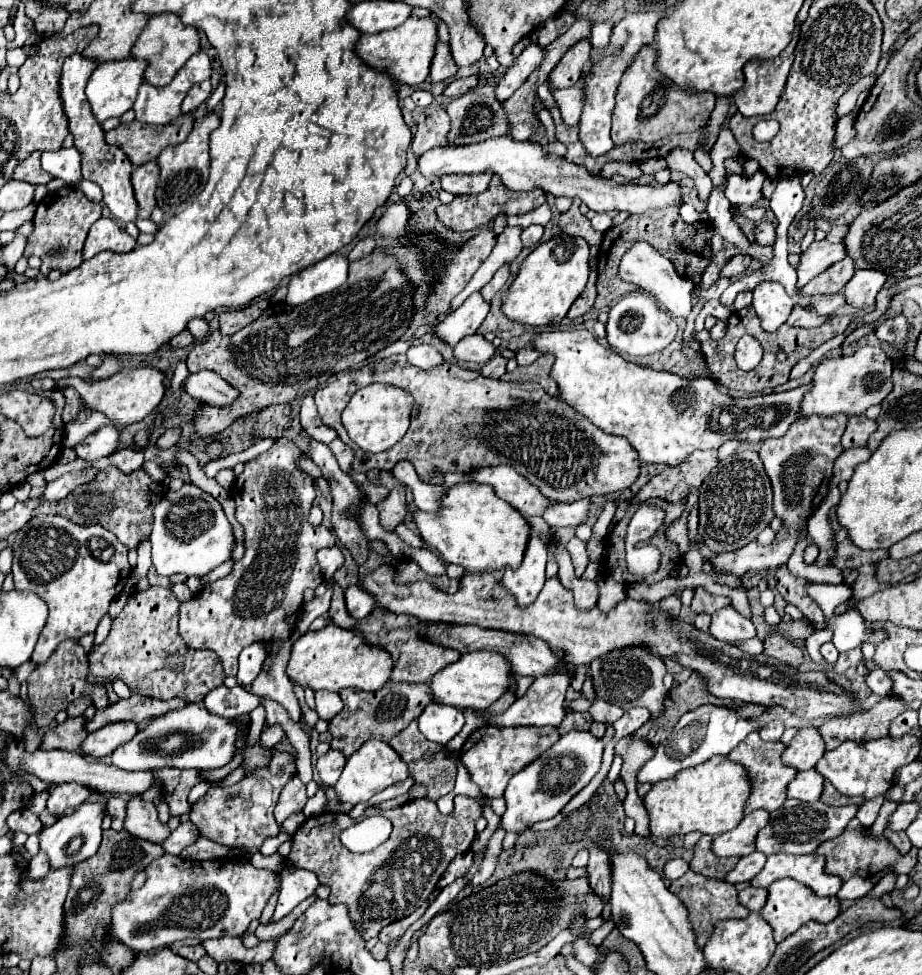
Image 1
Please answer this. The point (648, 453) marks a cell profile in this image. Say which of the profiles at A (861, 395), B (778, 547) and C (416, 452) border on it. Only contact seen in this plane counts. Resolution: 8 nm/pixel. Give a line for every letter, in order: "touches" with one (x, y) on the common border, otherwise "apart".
A: touches (799, 401)
B: touches (779, 436)
C: touches (601, 428)

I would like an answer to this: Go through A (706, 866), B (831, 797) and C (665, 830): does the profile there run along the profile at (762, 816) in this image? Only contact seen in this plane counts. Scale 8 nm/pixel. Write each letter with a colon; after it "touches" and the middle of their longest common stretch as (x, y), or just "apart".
A: touches (721, 856)
B: apart
C: touches (731, 828)

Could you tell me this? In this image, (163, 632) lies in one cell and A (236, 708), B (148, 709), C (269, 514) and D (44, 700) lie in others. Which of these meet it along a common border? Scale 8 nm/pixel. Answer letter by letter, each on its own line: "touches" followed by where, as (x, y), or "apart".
A: touches (210, 691)
B: touches (159, 698)
C: touches (197, 648)
D: touches (88, 673)

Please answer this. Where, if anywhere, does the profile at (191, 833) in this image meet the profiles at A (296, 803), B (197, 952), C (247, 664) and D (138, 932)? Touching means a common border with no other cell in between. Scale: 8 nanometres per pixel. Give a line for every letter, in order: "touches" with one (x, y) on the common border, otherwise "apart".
A: apart
B: apart
C: apart
D: touches (170, 853)

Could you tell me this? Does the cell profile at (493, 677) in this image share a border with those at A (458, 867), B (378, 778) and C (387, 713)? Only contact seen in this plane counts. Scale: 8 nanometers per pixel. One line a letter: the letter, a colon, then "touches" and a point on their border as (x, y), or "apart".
A: apart
B: apart
C: touches (430, 692)

